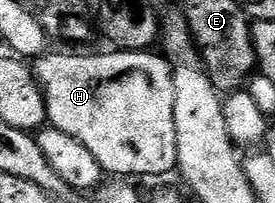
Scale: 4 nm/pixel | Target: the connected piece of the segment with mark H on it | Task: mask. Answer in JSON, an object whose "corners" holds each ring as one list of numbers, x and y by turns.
{"corners":[[112,49,109,55,52,55,45,53,35,60,34,78,40,84,40,91,44,95,44,104,48,110,47,122,62,133,70,133,74,141,82,141,90,153,94,153,94,161,98,161,100,168,112,177,132,177,128,175,168,175,177,170,178,141,174,129,174,77,172,66,163,54,151,55,151,50,125,51]]}

